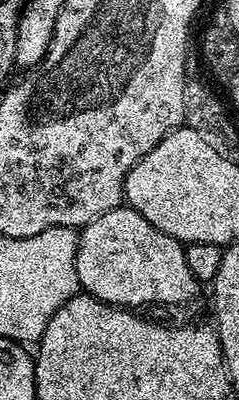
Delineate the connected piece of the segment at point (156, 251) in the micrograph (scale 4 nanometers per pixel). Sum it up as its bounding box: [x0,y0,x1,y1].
[77,207,201,307]

